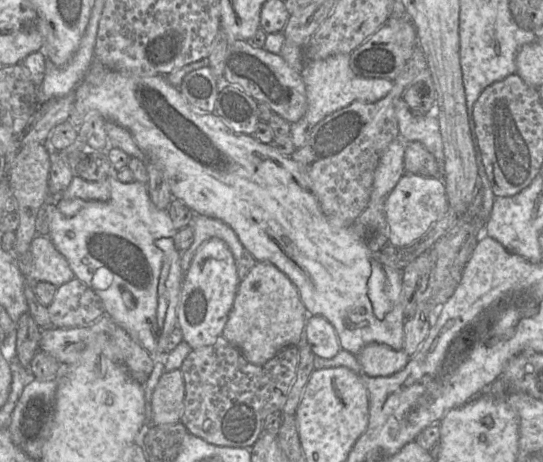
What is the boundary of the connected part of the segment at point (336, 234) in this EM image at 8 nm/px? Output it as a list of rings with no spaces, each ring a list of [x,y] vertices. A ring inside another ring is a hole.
[[[93,60],[74,94],[69,121],[76,128],[90,111],[96,111],[105,121],[111,120],[127,129],[146,158],[161,170],[173,198],[184,202],[197,215],[227,224],[257,262],[271,263],[282,271],[298,289],[307,311],[325,318],[334,327],[341,349],[355,356],[370,343],[403,350],[403,271],[383,266],[376,254],[361,244],[353,226],[336,227],[328,220],[300,166],[291,157],[280,154],[271,144],[261,143],[253,135],[234,133],[216,113],[199,113],[163,75],[139,76],[115,71]],[[373,270],[382,270],[385,276],[384,294],[389,300],[389,311],[383,319],[375,316],[368,296]]]

